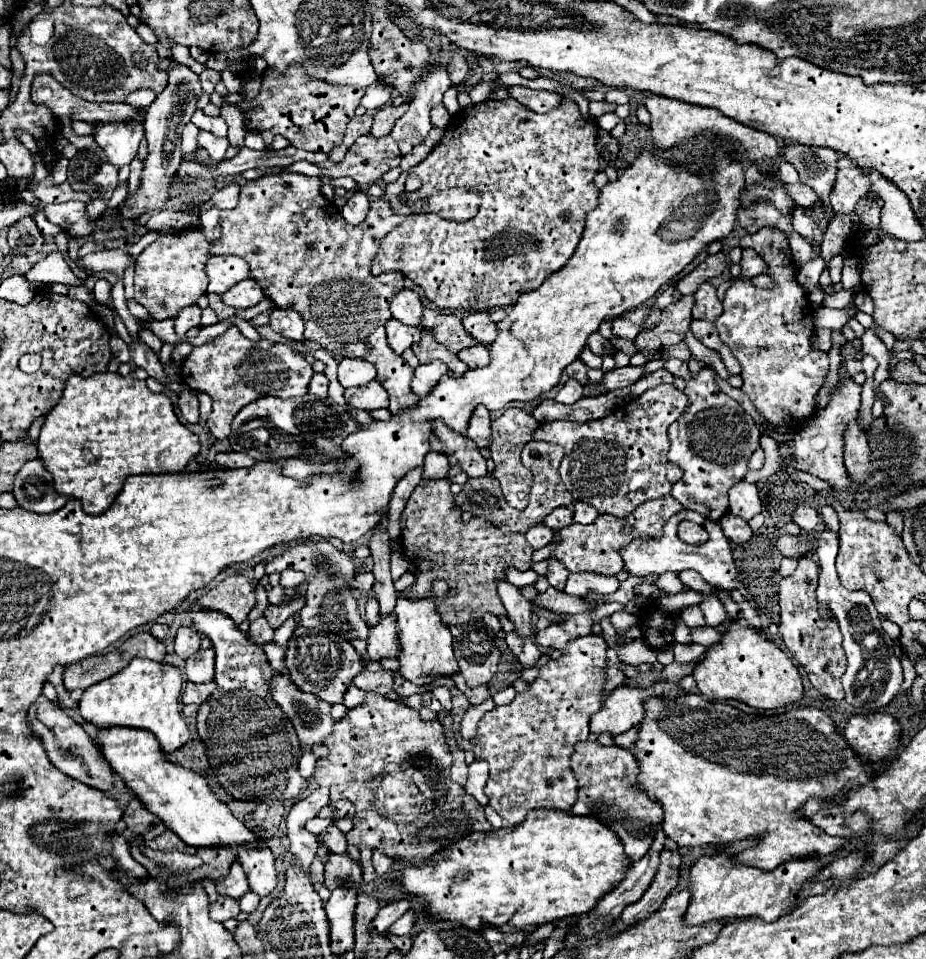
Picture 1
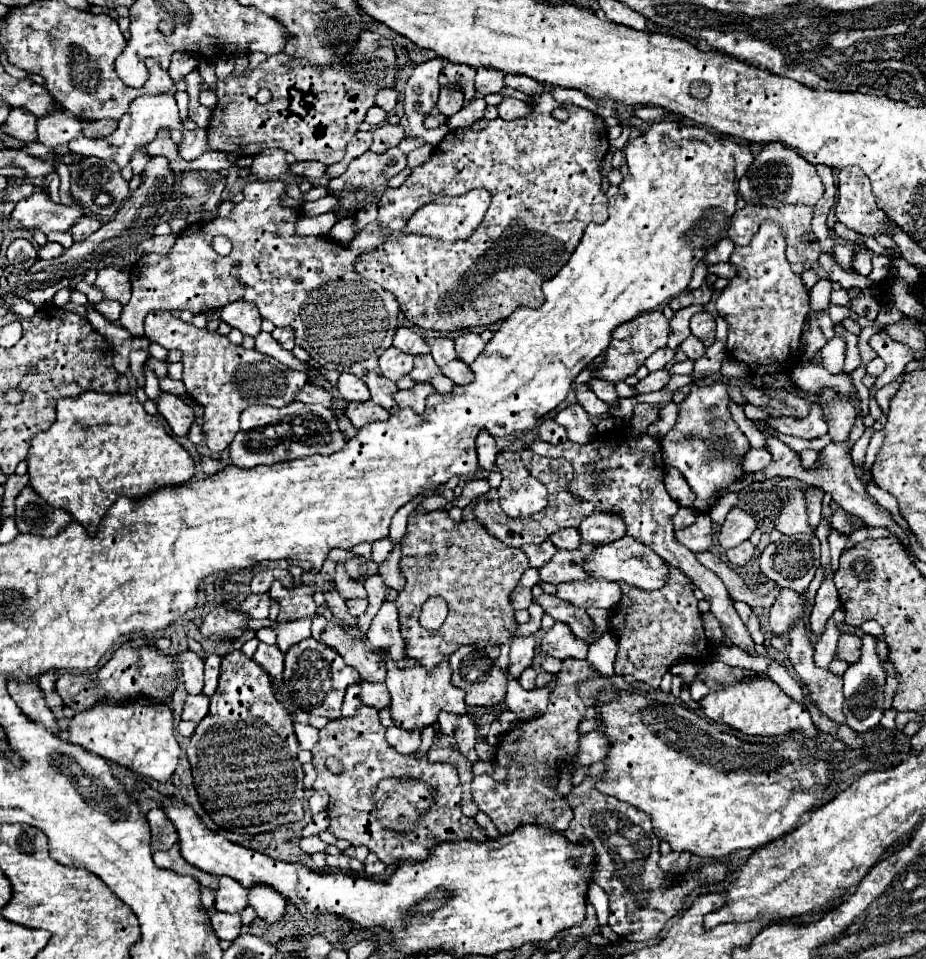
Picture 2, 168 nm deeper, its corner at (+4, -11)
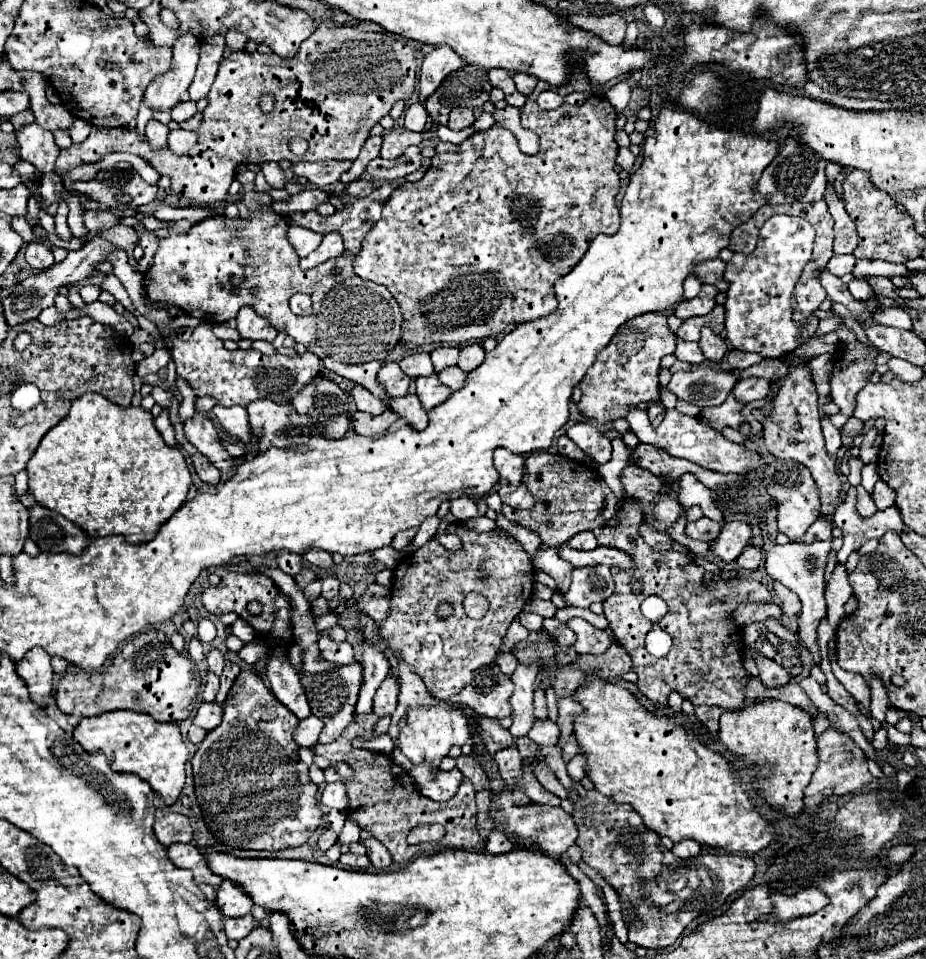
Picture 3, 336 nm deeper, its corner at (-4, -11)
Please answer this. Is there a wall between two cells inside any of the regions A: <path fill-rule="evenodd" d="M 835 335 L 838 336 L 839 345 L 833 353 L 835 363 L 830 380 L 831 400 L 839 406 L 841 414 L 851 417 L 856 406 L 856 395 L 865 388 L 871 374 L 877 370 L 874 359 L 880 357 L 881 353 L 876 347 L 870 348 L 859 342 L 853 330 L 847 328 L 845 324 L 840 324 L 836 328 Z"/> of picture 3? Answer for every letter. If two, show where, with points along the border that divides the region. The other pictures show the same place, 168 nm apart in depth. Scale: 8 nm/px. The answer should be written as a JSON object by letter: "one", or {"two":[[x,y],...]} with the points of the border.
{"A":"one"}

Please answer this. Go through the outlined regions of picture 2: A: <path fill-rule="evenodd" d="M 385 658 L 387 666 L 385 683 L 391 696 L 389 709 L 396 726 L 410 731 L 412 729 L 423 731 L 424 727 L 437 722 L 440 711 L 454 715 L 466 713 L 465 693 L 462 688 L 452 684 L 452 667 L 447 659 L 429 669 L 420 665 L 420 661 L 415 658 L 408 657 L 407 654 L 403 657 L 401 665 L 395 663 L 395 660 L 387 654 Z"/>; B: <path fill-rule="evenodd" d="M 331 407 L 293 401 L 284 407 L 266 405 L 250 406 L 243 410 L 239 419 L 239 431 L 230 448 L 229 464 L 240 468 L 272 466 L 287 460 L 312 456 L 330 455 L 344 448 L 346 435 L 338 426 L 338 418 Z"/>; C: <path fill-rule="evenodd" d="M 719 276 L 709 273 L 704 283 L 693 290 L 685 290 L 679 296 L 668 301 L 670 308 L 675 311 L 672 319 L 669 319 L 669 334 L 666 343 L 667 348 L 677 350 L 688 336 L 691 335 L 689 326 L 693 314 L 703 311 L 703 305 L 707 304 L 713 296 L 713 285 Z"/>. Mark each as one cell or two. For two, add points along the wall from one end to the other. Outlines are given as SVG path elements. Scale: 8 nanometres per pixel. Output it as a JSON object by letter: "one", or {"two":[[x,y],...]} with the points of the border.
{"A":"one","B":"one","C":{"two":[[702,305],[692,304],[675,311]]}}

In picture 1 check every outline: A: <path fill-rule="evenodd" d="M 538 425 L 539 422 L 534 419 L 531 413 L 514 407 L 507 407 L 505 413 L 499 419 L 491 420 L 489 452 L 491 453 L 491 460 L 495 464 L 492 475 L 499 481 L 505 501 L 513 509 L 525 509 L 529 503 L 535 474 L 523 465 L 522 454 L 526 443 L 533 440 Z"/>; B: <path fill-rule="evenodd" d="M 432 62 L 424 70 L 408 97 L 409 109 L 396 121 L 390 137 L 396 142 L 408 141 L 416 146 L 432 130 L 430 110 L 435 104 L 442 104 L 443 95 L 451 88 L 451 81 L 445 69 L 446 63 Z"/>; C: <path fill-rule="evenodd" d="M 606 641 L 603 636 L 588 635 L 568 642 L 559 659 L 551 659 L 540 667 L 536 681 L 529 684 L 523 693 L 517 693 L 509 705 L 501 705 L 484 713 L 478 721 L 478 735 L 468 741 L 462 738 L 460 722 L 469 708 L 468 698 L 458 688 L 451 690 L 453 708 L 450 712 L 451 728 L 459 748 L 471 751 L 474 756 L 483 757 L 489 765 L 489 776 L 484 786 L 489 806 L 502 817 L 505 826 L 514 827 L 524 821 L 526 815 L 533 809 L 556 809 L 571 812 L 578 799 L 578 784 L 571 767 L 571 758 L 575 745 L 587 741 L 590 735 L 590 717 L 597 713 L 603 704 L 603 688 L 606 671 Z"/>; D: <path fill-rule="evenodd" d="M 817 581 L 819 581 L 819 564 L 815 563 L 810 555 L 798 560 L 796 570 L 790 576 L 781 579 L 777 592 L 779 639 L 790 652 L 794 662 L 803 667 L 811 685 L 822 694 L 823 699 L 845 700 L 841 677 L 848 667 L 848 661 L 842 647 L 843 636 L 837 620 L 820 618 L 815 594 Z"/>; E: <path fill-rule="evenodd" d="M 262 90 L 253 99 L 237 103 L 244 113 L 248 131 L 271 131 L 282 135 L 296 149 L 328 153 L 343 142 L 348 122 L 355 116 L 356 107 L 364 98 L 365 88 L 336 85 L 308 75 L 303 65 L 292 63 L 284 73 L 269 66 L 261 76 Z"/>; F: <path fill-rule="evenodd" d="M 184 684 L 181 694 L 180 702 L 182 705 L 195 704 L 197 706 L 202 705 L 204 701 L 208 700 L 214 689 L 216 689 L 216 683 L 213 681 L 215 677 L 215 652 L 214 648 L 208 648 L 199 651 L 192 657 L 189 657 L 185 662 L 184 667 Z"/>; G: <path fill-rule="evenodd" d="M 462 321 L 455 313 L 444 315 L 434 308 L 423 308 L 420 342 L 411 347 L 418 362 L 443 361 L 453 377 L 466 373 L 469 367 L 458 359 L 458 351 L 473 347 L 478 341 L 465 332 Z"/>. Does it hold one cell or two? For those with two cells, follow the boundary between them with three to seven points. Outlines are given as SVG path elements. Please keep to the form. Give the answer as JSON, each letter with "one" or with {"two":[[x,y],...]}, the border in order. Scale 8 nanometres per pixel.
{"A":"one","B":"one","C":"one","D":"one","E":"one","F":{"two":[[185,681],[191,680],[200,683],[212,681]]},"G":{"two":[[423,329],[425,328],[444,347],[450,348],[456,354]]}}

